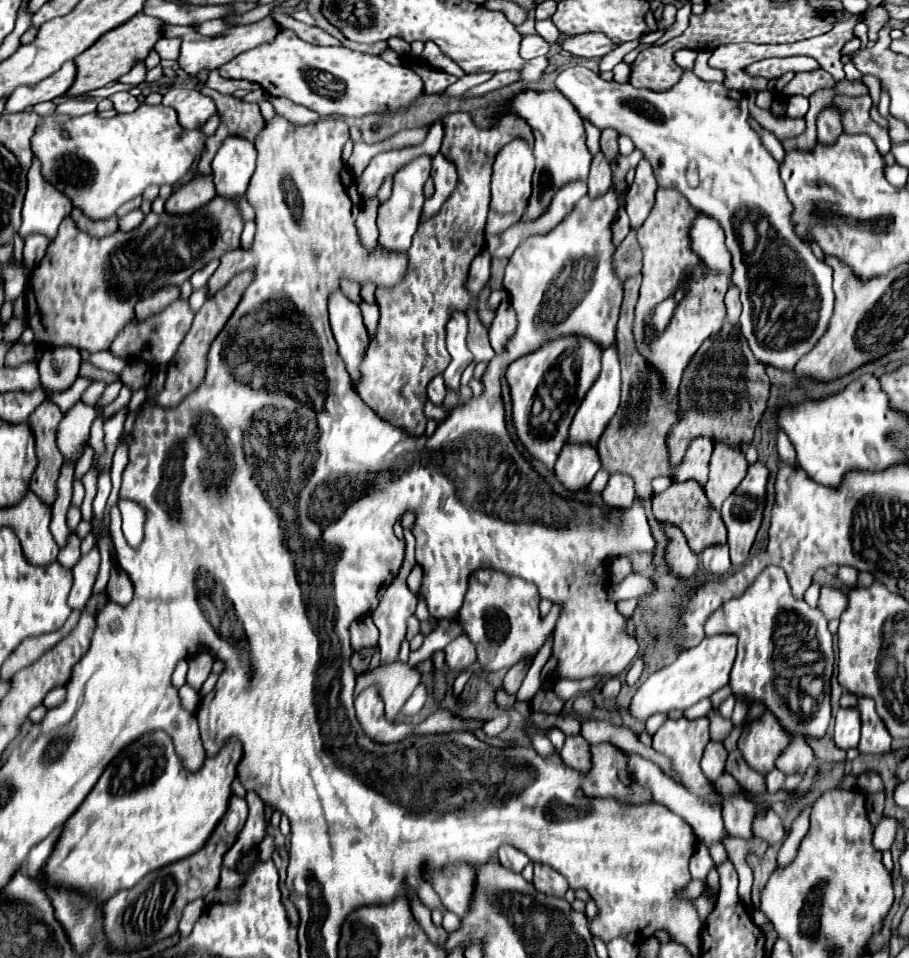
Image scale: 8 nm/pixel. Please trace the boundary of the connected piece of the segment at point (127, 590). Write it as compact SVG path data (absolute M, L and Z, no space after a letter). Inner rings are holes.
M118 566L112 568L106 586L106 592L109 601L113 601L113 603L117 603L117 605L131 603L131 599L133 599L133 585L131 585L131 580Z

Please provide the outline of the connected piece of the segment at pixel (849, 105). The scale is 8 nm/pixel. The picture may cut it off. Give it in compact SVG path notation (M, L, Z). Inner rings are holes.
M833 97L831 107L837 107L841 111L841 123L843 123L843 131L845 133L867 133L879 153L885 157L891 151L891 141L887 135L887 129L881 129L871 117L869 117L869 109L871 109L873 101L871 99L853 99L853 97Z

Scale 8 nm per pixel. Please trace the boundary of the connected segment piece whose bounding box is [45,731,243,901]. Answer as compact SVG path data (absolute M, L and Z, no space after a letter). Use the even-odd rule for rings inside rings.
M151 731L131 745L127 745L103 771L93 791L85 797L81 807L67 819L59 843L51 853L45 877L53 885L73 887L77 893L93 895L107 901L119 889L131 889L147 873L165 867L173 861L193 855L211 837L221 817L229 807L231 783L237 777L237 763L243 757L243 749L237 737L223 743L215 757L207 757L197 773L189 773L175 753L173 741L163 731Z

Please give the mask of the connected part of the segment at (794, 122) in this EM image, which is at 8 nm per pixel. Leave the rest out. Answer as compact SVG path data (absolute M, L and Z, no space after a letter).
M749 91L749 111L751 117L763 125L767 131L771 131L779 141L787 139L787 137L799 137L805 131L805 121L803 119L781 119L781 117L773 117L771 111L763 111L755 105L755 91Z

